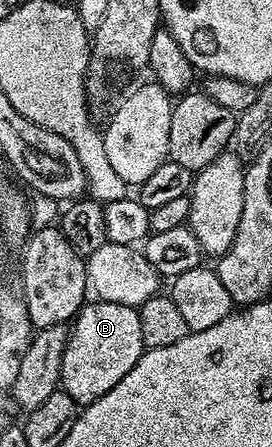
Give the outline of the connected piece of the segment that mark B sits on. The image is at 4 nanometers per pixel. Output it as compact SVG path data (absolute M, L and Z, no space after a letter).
M86 302L77 312L67 331L61 358L60 390L66 391L78 405L94 403L103 393L115 389L139 361L147 349L143 345L143 329L139 329L139 310L127 305Z

